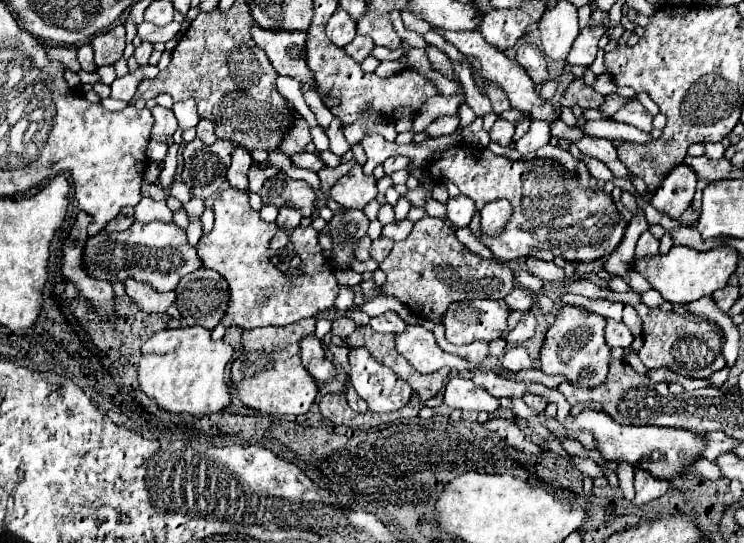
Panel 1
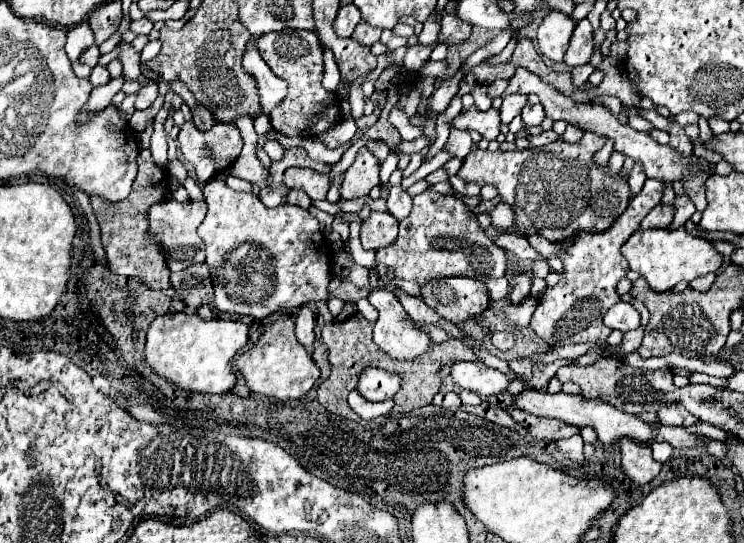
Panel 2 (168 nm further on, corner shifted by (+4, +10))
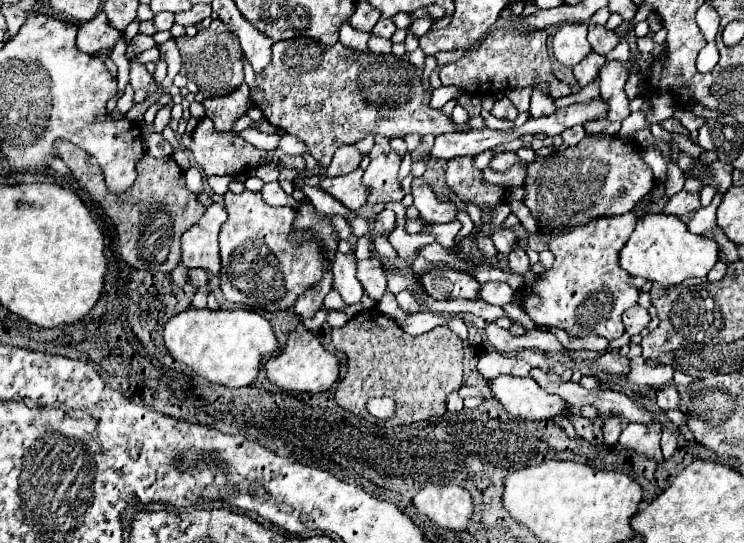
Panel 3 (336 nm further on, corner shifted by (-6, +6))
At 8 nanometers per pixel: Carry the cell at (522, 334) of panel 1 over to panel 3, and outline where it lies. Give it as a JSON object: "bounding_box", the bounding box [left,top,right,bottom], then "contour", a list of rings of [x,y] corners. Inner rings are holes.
{"bounding_box":[508,242,528,274],"contour":[[[518,242],[512,246],[512,250],[508,252],[508,264],[510,264],[510,270],[512,272],[518,272],[518,274],[526,274],[528,272],[528,256],[526,252],[518,246]]]}

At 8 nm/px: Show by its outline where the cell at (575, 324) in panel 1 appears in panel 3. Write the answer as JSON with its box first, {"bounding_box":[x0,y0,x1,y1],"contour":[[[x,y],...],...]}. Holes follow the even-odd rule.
{"bounding_box":[518,212,640,340],"contour":[[[628,212],[624,216],[616,218],[596,218],[588,224],[576,226],[568,232],[562,232],[548,242],[548,250],[554,254],[554,266],[544,270],[534,284],[522,286],[518,292],[522,294],[522,308],[524,312],[538,324],[538,326],[550,326],[550,328],[564,328],[570,336],[604,336],[608,340],[618,338],[624,332],[622,314],[626,308],[634,306],[638,302],[638,290],[630,284],[630,274],[616,264],[616,254],[620,252],[624,240],[628,240],[636,220],[640,214]]]}

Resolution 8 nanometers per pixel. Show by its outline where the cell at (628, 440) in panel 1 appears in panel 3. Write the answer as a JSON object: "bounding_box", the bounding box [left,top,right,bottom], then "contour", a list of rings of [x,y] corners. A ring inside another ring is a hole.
{"bounding_box":[488,374,568,420],"contour":[[[502,374],[488,380],[488,386],[508,414],[524,420],[548,420],[568,408],[558,396],[546,394],[530,376],[518,378]]]}

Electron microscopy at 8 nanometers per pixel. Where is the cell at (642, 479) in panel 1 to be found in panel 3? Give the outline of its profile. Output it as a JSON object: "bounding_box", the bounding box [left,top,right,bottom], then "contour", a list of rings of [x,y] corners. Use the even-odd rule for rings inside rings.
{"bounding_box":[620,422,662,462],"contour":[[[628,422],[620,434],[620,444],[628,446],[634,452],[640,452],[648,458],[654,458],[656,462],[662,462],[660,424],[656,424],[656,422],[648,422],[648,424]]]}

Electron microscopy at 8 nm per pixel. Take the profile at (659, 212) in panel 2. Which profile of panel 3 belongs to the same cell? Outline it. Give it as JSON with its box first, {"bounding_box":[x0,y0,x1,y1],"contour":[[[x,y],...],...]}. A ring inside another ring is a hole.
{"bounding_box":[664,192,700,218],"contour":[[[678,192],[672,198],[668,198],[666,206],[664,206],[664,214],[676,214],[680,218],[696,212],[700,208],[700,192]]]}

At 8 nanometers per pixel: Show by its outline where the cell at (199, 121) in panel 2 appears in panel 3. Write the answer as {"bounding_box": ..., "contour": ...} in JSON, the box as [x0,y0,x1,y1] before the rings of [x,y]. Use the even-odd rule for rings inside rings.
{"bounding_box":[202,82,252,132],"contour":[[[242,82],[240,88],[236,88],[228,96],[206,98],[202,104],[206,108],[206,116],[216,124],[218,132],[231,131],[234,123],[252,106],[250,88],[246,82]]]}

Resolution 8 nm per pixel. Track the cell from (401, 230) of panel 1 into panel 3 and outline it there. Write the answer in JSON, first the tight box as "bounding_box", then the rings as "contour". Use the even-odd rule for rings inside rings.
{"bounding_box":[412,176,456,222],"contour":[[[420,176],[414,178],[412,182],[412,196],[414,196],[414,206],[418,208],[420,216],[426,222],[454,222],[456,220],[456,204],[454,202],[440,202],[436,198],[436,192],[432,190],[432,186]]]}

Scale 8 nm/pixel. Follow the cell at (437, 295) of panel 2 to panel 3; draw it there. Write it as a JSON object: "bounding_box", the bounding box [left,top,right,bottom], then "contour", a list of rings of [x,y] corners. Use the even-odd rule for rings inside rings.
{"bounding_box":[418,266,480,300],"contour":[[[434,266],[430,270],[424,270],[418,282],[424,288],[424,292],[436,300],[440,298],[448,300],[448,298],[458,298],[458,296],[476,300],[478,290],[480,290],[480,284],[474,276],[448,268],[448,266]]]}

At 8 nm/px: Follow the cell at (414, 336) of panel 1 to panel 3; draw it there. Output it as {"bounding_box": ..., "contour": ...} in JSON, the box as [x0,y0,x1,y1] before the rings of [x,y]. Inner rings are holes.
{"bounding_box":[356,260,386,300],"contour":[[[356,260],[356,278],[372,300],[380,300],[386,288],[386,274],[380,260]]]}

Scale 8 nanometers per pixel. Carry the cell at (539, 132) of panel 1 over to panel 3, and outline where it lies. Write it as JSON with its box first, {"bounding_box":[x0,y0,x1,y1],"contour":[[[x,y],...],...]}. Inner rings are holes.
{"bounding_box":[530,88,556,118],"contour":[[[534,88],[530,94],[530,114],[532,118],[540,118],[540,116],[550,116],[554,114],[556,106],[554,106],[554,98],[542,90],[542,88]]]}

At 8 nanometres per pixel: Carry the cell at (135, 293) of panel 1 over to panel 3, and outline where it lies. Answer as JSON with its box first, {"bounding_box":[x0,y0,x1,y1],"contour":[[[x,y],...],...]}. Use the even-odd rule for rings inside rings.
{"bounding_box":[56,140,206,274],"contour":[[[56,140],[56,154],[82,182],[94,202],[98,202],[112,218],[118,230],[118,252],[128,266],[136,270],[170,274],[180,264],[180,236],[190,228],[190,224],[200,220],[206,208],[198,202],[198,194],[186,188],[184,172],[172,158],[142,156],[136,162],[138,178],[132,188],[124,194],[114,194],[106,188],[102,170],[94,156],[66,140]]]}

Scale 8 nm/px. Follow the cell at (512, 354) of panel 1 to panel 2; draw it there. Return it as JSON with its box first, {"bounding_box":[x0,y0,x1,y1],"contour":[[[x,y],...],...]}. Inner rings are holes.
{"bounding_box":[492,332,516,352],"contour":[[[494,332],[492,334],[492,346],[506,352],[516,344],[516,336],[512,332]]]}

